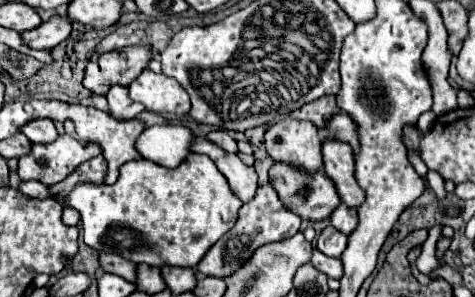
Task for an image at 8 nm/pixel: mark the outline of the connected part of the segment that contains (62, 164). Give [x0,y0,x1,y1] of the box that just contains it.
[20,136,102,184]

